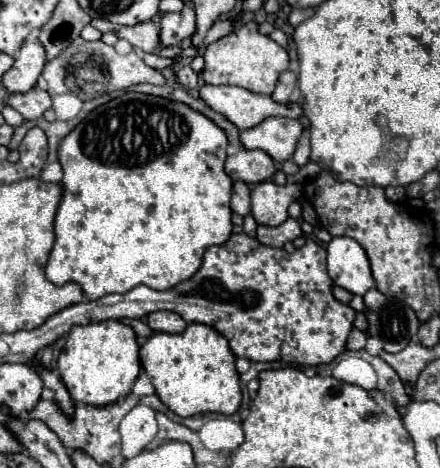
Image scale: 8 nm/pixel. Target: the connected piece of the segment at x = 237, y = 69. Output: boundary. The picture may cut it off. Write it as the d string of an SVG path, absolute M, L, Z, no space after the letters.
M246 23L228 37L218 39L212 45L206 45L204 51L204 69L202 79L210 85L238 85L252 93L270 95L276 87L278 75L288 69L288 53L270 37L258 33L258 23Z

